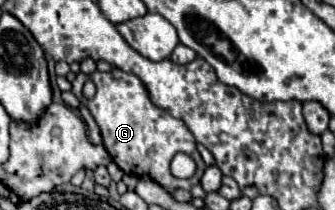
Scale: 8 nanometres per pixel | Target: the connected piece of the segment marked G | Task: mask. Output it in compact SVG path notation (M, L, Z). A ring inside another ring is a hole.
M111 68L109 72L99 72L95 70L93 74L83 74L79 72L77 78L71 82L71 92L79 98L81 104L85 104L93 116L93 120L97 122L101 136L103 136L103 146L107 148L107 152L111 154L113 162L127 174L135 174L135 176L151 176L157 184L161 184L167 192L173 192L175 188L185 188L189 190L191 186L199 184L203 170L207 168L205 162L201 160L197 148L195 148L195 140L193 134L185 128L185 124L173 116L169 116L169 112L157 108L151 100L149 94L143 86L143 82L129 72L123 72L119 68ZM85 80L93 80L93 84L97 86L97 94L87 100L83 96L83 84ZM177 152L185 152L187 156L191 156L197 164L195 174L191 176L191 180L181 180L175 178L169 170L169 164L173 160L173 156Z

